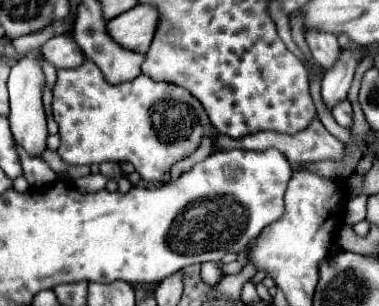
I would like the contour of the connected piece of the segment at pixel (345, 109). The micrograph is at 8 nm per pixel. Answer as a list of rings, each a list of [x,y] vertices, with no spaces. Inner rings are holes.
[[[348,100],[340,102],[340,104],[338,104],[338,106],[332,110],[332,116],[336,118],[336,122],[338,122],[340,126],[344,126],[344,128],[350,128],[350,126],[352,126],[352,118],[354,118],[350,102],[348,102]]]

